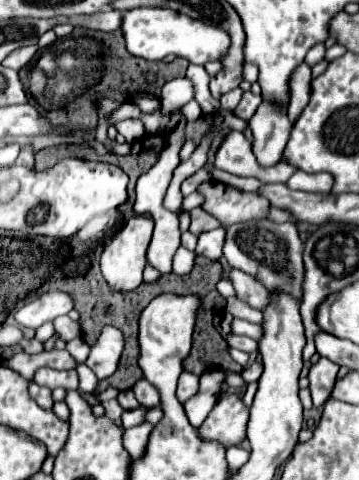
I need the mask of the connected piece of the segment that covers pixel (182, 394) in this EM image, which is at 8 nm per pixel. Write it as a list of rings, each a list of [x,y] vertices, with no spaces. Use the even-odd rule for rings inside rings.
[[[183,371],[181,377],[179,377],[179,385],[177,385],[177,399],[181,403],[185,403],[187,399],[191,399],[199,389],[199,377],[189,373],[189,371]]]

